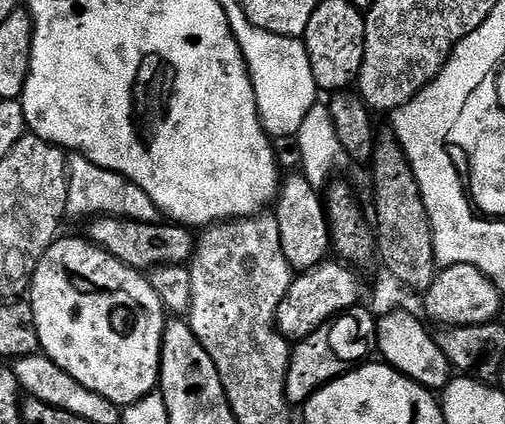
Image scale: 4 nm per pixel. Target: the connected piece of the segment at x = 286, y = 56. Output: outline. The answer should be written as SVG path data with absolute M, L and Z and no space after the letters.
M250 23L244 26L243 30L238 30L237 36L247 59L263 130L272 139L291 137L310 115L311 108L315 105L315 93L317 94L307 47L302 40L294 37L277 37Z

